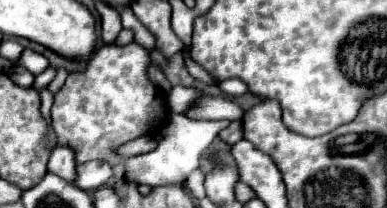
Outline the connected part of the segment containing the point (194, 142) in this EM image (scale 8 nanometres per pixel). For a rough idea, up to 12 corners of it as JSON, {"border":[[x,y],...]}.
{"border":[[170,114],[158,146],[124,160],[126,180],[184,182],[230,124]]}

